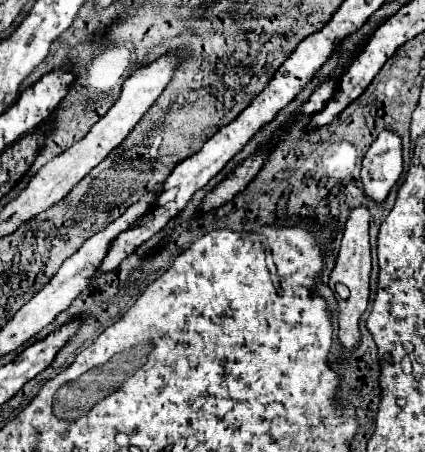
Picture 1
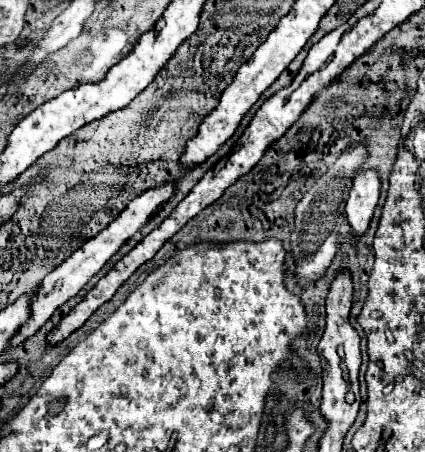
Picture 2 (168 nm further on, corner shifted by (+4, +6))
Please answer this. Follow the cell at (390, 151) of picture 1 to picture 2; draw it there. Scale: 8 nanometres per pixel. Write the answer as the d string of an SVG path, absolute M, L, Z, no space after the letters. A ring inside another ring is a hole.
M366 170L360 176L356 176L356 184L352 186L352 192L346 202L346 218L350 224L350 236L358 240L364 236L364 232L370 226L370 220L374 216L374 208L378 204L380 194L380 178L376 170Z

